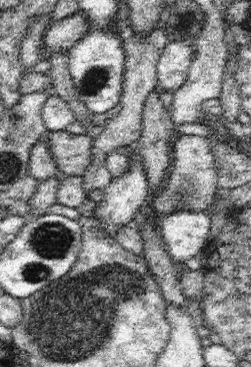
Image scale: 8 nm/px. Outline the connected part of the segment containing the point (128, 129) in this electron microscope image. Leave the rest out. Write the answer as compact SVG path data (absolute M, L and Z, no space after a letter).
M164 25L154 27L154 31L150 31L147 35L137 35L122 39L122 51L124 61L122 93L120 95L120 112L111 119L107 119L103 130L93 139L91 149L91 162L82 175L83 189L90 198L90 193L105 189L111 182L113 177L106 169L104 161L106 155L126 147L126 145L137 144L142 129L142 113L146 97L150 95L150 91L156 87L158 82L157 63L160 59L162 50L166 47L168 41L168 30Z

